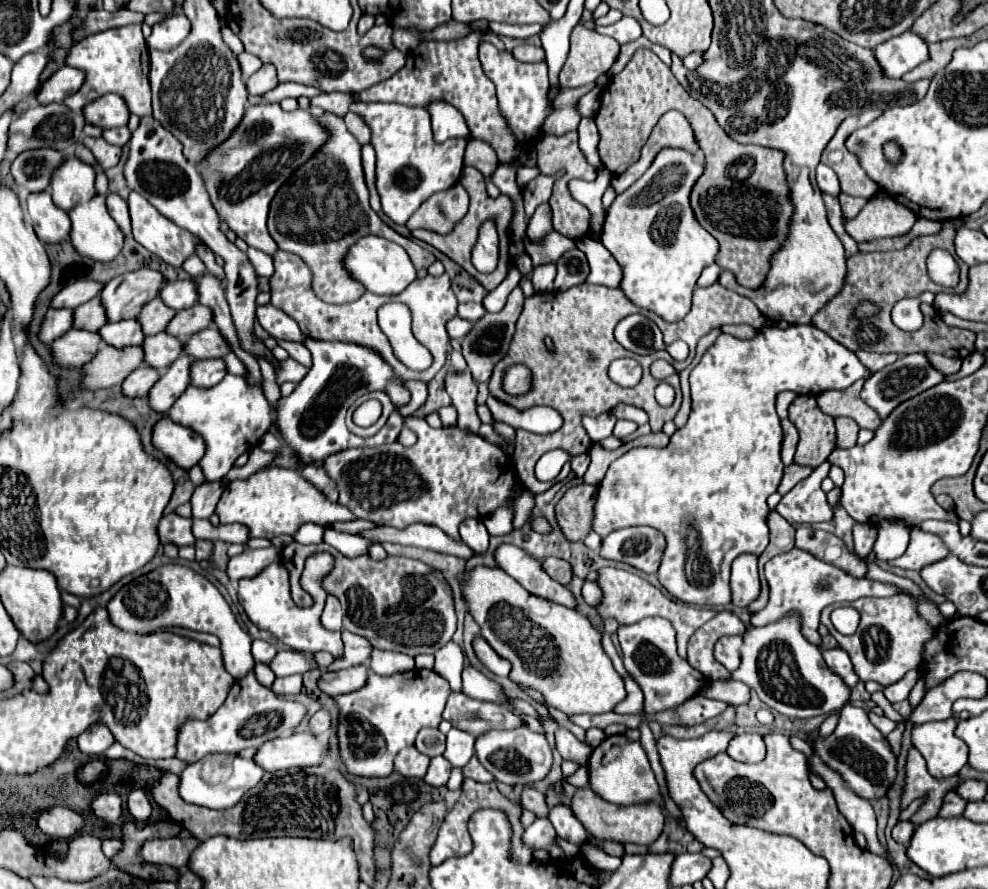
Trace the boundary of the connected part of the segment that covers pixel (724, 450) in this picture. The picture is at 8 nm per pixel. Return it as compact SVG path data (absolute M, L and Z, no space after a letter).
M766 325L762 329L758 329L756 337L752 339L738 339L732 335L722 333L714 345L702 355L700 363L692 369L690 373L690 391L692 391L692 411L690 411L690 419L688 423L678 429L672 437L670 443L662 449L654 449L654 447L634 447L630 451L626 451L622 457L618 457L616 461L610 463L606 475L602 479L602 483L597 488L596 500L596 519L594 519L594 531L600 537L606 537L606 533L612 533L614 529L624 529L630 525L650 525L654 529L658 529L660 533L664 533L666 537L666 549L664 549L664 557L658 569L658 581L662 583L662 587L674 595L676 599L684 601L684 603L692 603L692 605L716 605L716 581L726 581L730 579L730 563L742 555L742 553L752 553L752 555L762 555L762 551L768 547L768 525L766 525L766 517L768 517L768 509L766 509L766 499L768 495L776 493L778 483L782 479L782 461L780 461L780 443L782 443L782 429L780 429L780 419L776 415L774 409L774 399L780 391L794 391L797 395L818 395L828 391L828 389L846 389L850 387L854 381L858 379L868 379L872 375L870 369L866 369L860 359L848 351L844 345L836 343L832 337L828 337L824 331L812 327L812 325L790 325L786 329L780 329L776 325Z

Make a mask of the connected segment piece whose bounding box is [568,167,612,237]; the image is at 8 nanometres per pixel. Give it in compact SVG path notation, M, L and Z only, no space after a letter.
M598 167L598 177L594 181L582 181L582 179L572 179L568 183L568 189L576 201L588 207L590 211L590 237L594 233L600 233L602 221L604 221L604 207L602 207L602 195L612 179L612 173L606 167Z

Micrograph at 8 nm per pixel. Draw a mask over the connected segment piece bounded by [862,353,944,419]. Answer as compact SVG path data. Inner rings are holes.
M920 353L902 355L902 357L898 357L892 365L876 371L876 373L864 383L864 387L862 387L862 399L864 399L864 403L868 403L872 409L878 411L880 419L884 419L898 403L902 403L902 401L906 401L906 399L910 399L910 397L914 397L914 395L918 395L918 393L934 387L934 385L940 383L942 379L944 379L944 375L942 375L940 371L936 371L936 369L928 363L928 359L926 359L924 355L920 355Z

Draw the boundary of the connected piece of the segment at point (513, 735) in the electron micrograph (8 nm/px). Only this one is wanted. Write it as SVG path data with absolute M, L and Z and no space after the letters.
M530 729L514 731L488 731L476 739L478 761L494 775L496 781L506 785L532 787L534 783L546 779L552 769L552 749L542 733Z

